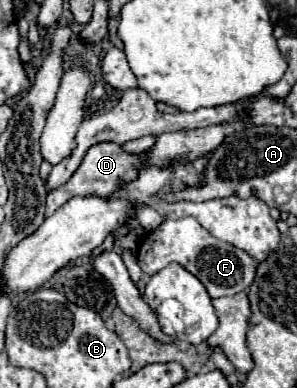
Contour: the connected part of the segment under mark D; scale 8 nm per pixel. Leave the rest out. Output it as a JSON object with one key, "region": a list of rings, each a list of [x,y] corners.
{"region":[[[99,143],[99,145],[93,145],[87,155],[83,157],[79,169],[73,173],[73,177],[61,185],[59,189],[53,189],[49,191],[47,195],[47,209],[45,209],[45,215],[53,215],[55,209],[59,209],[65,201],[69,201],[71,197],[89,197],[89,195],[109,195],[113,191],[117,191],[119,183],[129,183],[137,177],[137,167],[141,165],[139,157],[137,155],[129,155],[121,149],[121,145],[115,145],[115,143]]]}

